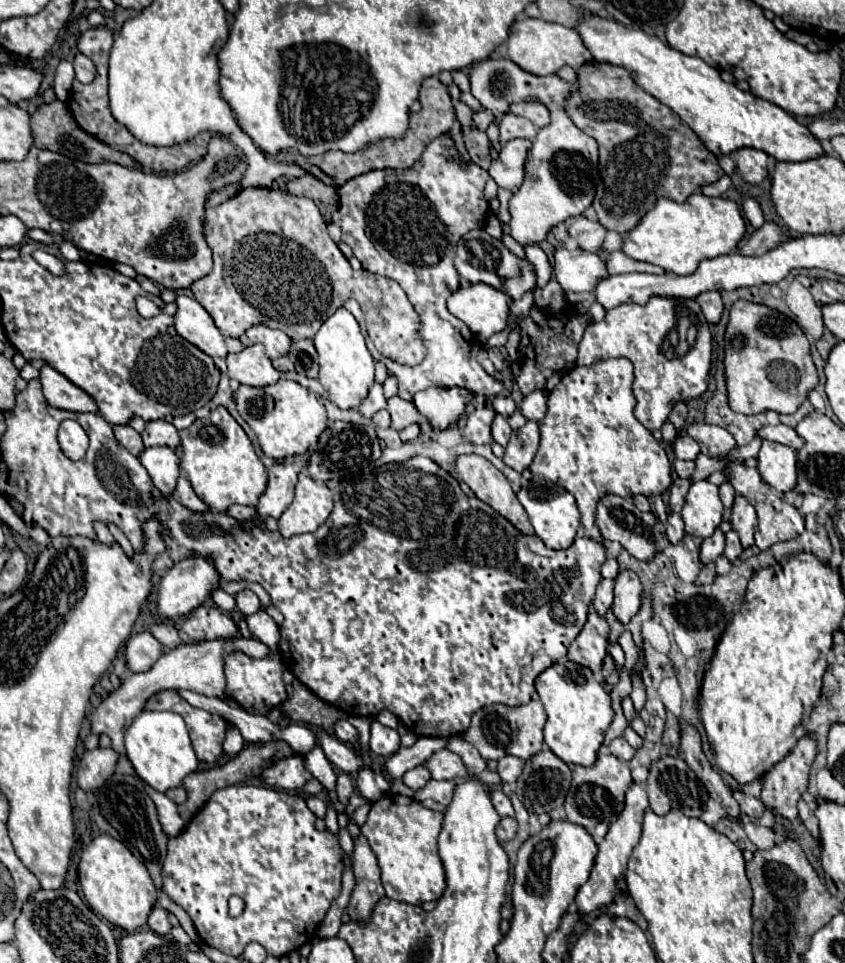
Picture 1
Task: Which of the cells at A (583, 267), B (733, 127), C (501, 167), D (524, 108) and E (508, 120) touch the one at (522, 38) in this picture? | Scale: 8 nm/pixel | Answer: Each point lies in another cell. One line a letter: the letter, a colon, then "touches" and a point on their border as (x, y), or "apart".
A: apart
B: touches (583, 43)
C: apart
D: apart
E: apart

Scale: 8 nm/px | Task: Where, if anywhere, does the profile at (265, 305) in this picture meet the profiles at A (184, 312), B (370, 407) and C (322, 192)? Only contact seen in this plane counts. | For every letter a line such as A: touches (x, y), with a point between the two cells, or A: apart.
A: touches (211, 317)
B: apart
C: touches (300, 196)

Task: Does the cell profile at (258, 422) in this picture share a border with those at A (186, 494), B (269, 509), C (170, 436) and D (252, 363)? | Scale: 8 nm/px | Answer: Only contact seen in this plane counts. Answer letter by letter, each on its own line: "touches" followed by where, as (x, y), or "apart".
A: apart
B: touches (293, 456)
C: apart
D: touches (261, 385)

